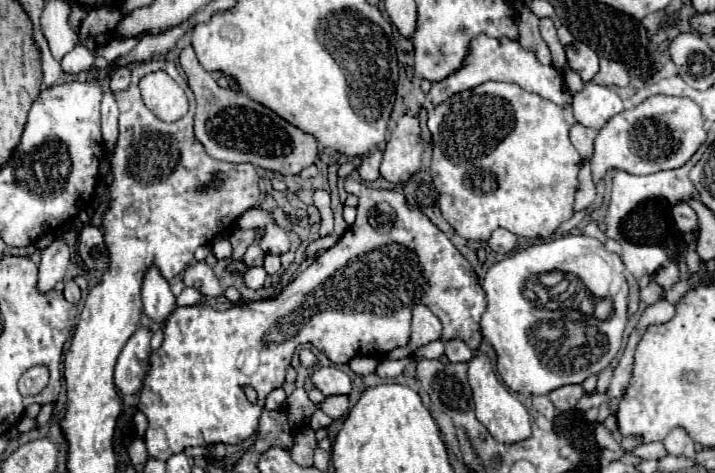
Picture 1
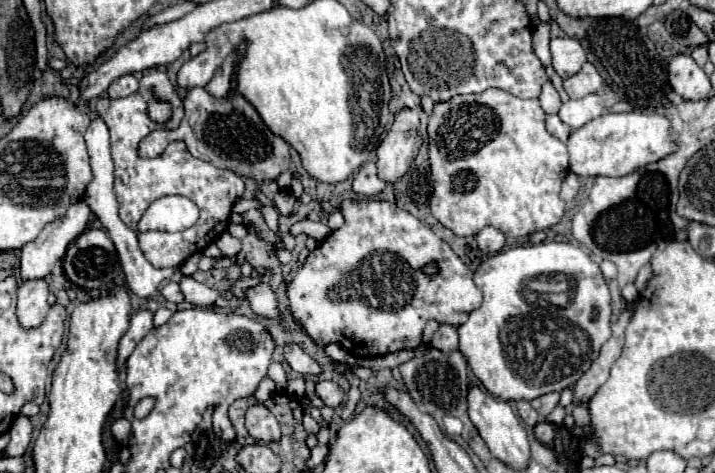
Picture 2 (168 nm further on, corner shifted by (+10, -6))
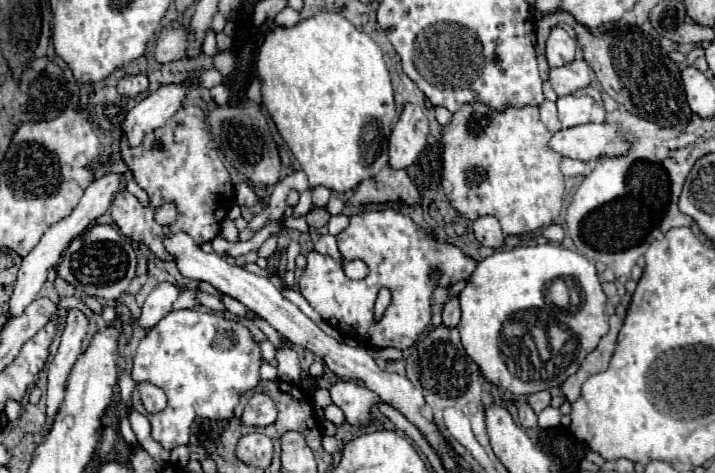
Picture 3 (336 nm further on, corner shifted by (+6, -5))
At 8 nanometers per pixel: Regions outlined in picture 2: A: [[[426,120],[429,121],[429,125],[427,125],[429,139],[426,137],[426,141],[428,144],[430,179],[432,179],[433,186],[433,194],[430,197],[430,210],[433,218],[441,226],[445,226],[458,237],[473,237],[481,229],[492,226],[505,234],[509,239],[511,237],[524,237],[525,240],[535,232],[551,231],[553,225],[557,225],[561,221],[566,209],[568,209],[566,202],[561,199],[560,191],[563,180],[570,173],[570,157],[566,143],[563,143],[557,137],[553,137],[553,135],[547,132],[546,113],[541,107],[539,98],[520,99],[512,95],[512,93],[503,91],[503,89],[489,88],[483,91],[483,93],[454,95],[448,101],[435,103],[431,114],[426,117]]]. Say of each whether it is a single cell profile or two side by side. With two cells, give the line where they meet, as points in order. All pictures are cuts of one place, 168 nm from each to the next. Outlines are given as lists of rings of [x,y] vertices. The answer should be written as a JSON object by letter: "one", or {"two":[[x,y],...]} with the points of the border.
{"A":"one"}

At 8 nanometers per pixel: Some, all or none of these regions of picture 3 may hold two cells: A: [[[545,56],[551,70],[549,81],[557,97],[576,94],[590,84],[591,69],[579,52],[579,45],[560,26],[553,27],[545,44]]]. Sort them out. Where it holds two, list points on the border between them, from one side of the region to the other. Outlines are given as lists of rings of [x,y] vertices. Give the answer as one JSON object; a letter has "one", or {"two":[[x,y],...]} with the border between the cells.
{"A":{"two":[[579,52],[566,63],[551,67]]}}

